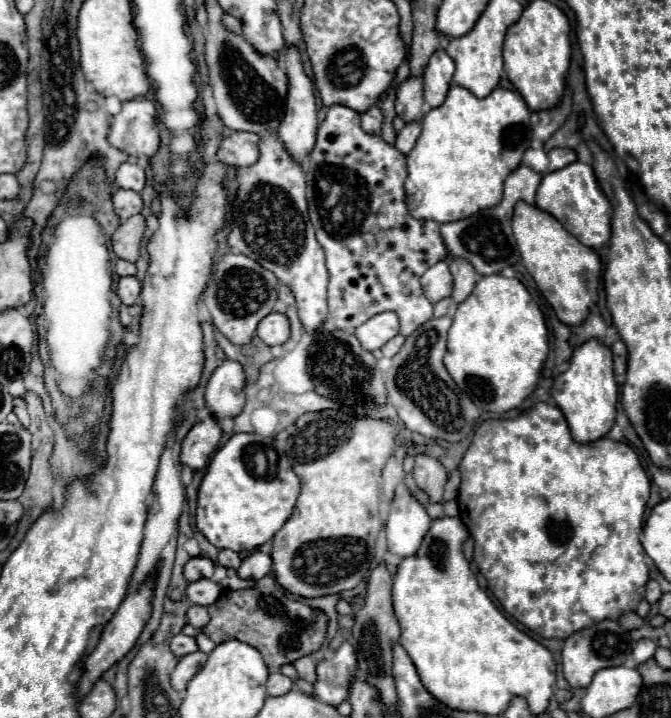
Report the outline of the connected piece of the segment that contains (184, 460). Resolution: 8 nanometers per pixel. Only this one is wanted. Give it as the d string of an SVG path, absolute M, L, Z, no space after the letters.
M213 416L205 418L203 422L195 424L189 430L189 434L185 436L179 462L183 466L189 466L193 472L203 470L207 466L211 454L215 452L219 440L221 440L219 422Z

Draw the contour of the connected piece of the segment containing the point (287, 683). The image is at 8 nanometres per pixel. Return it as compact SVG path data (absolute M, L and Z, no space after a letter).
M271 672L269 680L267 680L267 694L269 696L283 696L285 692L289 692L293 686L293 680L283 676L281 672Z

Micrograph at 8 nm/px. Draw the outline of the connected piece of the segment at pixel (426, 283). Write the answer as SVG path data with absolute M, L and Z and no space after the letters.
M437 262L421 276L421 286L425 296L431 304L437 304L439 300L451 296L453 292L453 276L449 272L449 266L445 262Z

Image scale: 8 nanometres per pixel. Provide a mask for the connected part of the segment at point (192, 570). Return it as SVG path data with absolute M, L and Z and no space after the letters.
M197 556L185 564L183 576L187 578L187 582L195 582L199 578L213 578L213 570L215 570L215 564L209 558Z

